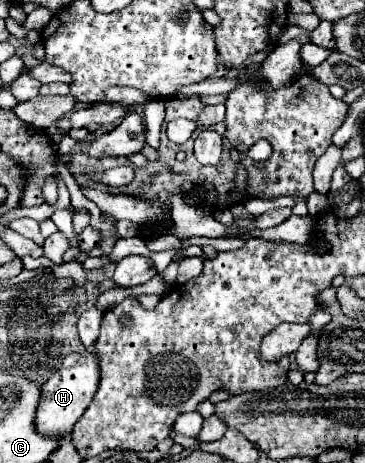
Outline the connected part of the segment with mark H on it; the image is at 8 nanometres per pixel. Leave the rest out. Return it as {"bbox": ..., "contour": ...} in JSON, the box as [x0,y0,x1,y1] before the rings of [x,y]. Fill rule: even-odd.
{"bbox":[35,350,99,438],"contour":[[[87,350],[85,356],[75,356],[75,354],[67,356],[63,366],[41,388],[41,398],[35,414],[37,432],[53,438],[71,438],[73,424],[85,414],[87,406],[91,404],[93,394],[97,392],[97,384],[99,384],[97,356],[93,356],[91,350]]]}

